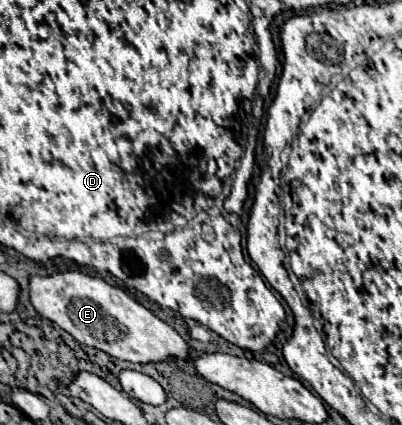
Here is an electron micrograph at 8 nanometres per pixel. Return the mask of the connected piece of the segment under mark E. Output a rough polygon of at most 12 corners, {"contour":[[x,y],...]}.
{"contour":[[82,272],[30,278],[36,312],[132,364],[194,358],[122,288]]}

